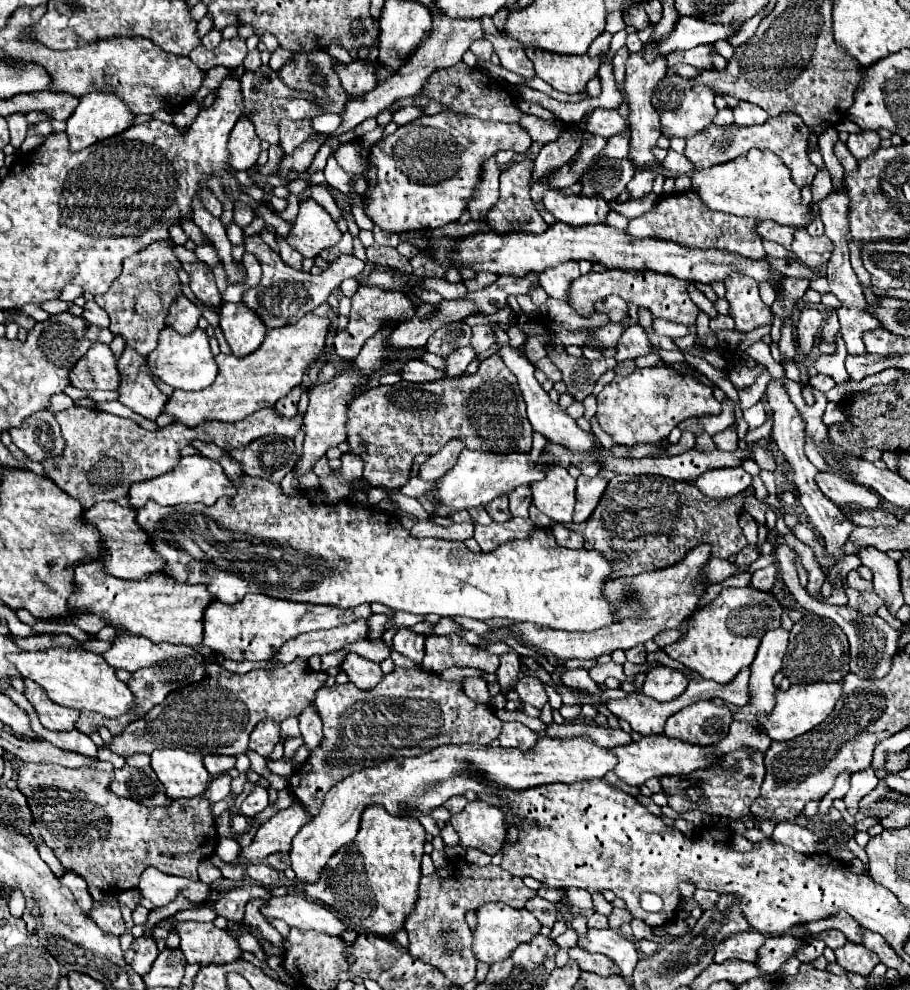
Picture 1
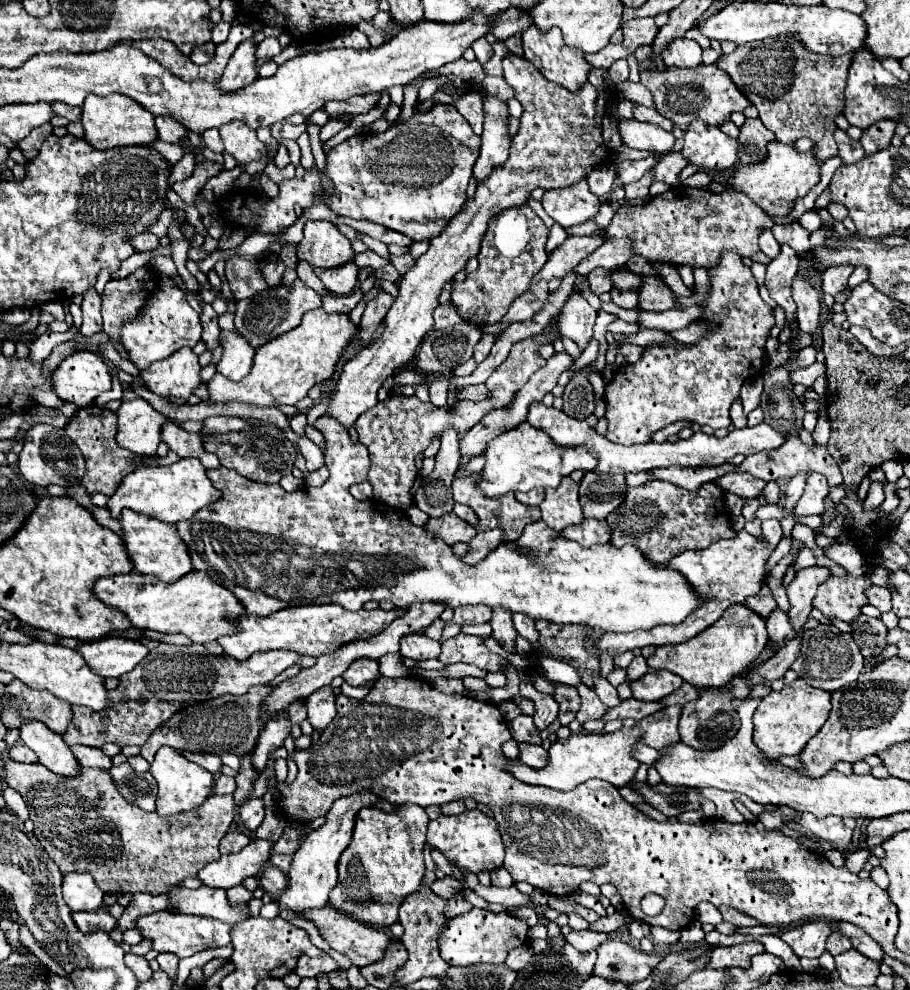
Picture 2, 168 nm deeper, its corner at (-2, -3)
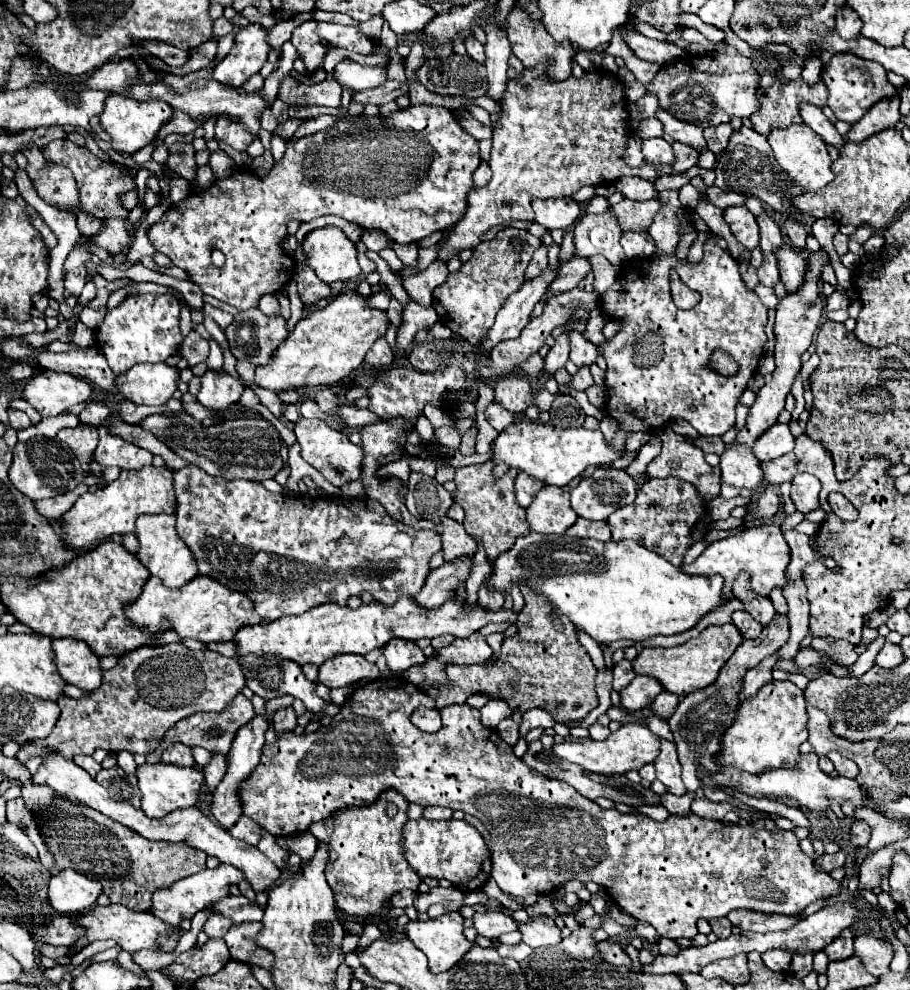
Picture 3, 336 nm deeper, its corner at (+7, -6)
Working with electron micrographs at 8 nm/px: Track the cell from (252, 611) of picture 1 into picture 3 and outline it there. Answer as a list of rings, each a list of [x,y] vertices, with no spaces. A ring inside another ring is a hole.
[[[401,597],[395,605],[387,607],[379,601],[371,605],[361,605],[359,609],[349,609],[349,607],[339,607],[339,605],[317,605],[309,609],[307,613],[301,615],[291,615],[291,617],[281,617],[269,623],[259,623],[259,625],[245,625],[235,633],[235,645],[237,645],[237,655],[245,657],[249,653],[271,653],[279,655],[283,659],[295,661],[297,665],[313,663],[313,665],[323,665],[327,659],[333,659],[333,655],[339,653],[359,653],[365,655],[371,649],[383,647],[387,641],[399,637],[399,639],[433,639],[445,633],[451,633],[455,637],[469,637],[471,633],[479,631],[487,623],[515,623],[517,615],[513,611],[485,611],[481,607],[473,607],[469,613],[463,611],[463,601],[457,601],[457,597],[451,597],[447,603],[443,603],[435,611],[423,611],[413,599]]]

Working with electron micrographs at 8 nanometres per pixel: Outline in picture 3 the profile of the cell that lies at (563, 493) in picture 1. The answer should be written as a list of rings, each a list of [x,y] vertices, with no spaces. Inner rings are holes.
[[[543,487],[531,507],[527,507],[527,521],[537,533],[565,533],[577,519],[569,505],[569,493],[561,487]]]

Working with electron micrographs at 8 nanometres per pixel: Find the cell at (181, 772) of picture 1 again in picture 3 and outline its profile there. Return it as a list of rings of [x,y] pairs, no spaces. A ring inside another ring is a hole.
[[[155,763],[155,765],[141,765],[135,771],[139,779],[139,789],[143,793],[141,797],[141,809],[145,811],[147,817],[157,819],[163,817],[175,809],[183,807],[193,807],[199,799],[199,791],[203,785],[203,773],[191,767],[175,767],[175,765],[165,765],[165,763]]]

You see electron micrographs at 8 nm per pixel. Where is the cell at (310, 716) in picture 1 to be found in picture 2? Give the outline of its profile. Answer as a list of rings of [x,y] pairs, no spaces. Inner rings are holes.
[[[332,686],[316,690],[306,700],[306,708],[308,708],[308,720],[312,722],[314,730],[324,730],[336,716],[336,694]]]

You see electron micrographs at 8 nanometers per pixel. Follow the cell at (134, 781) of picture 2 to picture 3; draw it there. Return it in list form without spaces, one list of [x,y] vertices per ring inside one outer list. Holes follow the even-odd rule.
[[[115,765],[111,769],[101,769],[95,779],[97,779],[99,785],[103,785],[109,791],[109,795],[113,799],[129,803],[137,809],[141,807],[141,791],[137,787],[137,777],[135,775],[129,775]]]

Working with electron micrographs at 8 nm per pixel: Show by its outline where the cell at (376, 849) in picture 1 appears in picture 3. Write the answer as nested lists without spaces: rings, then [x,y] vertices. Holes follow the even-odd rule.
[[[385,791],[369,807],[349,807],[325,821],[313,823],[309,831],[317,841],[329,841],[327,883],[335,893],[335,905],[357,917],[379,917],[385,903],[403,889],[417,889],[421,879],[403,855],[403,827],[407,823],[407,801],[397,791]]]

